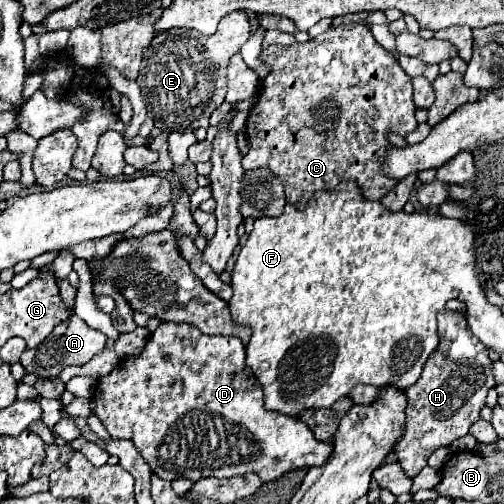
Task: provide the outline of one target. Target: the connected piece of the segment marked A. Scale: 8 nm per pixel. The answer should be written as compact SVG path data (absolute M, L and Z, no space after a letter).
M70 312L70 316L62 324L58 324L52 330L52 334L38 348L22 352L20 364L26 368L26 372L38 374L42 378L54 378L54 376L60 374L60 370L64 366L86 364L90 358L94 358L96 354L100 354L106 348L106 342L108 342L106 334L102 334L100 330L90 328L84 320L80 320L78 316L74 316L74 312Z

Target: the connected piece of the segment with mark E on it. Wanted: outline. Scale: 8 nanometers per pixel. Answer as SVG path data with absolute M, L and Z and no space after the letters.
M242 10L224 16L214 36L202 36L184 28L170 28L170 32L154 36L142 56L140 76L136 80L154 126L164 132L206 128L212 110L218 108L226 96L228 60L232 54L240 52L248 36L250 20Z

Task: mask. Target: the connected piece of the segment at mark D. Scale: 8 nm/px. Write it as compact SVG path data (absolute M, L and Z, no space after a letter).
M158 326L140 356L136 358L126 358L120 360L118 366L104 376L94 390L94 414L100 418L100 422L104 424L104 428L108 430L108 434L112 438L126 438L132 440L134 446L138 448L138 452L144 456L144 460L150 464L152 472L158 474L162 480L176 480L176 478L188 478L188 480L198 480L204 476L214 476L214 478L230 478L230 476L244 476L248 472L254 472L262 482L272 482L278 476L294 470L294 468L310 468L310 466L322 466L330 454L332 454L332 442L320 442L314 438L314 434L310 432L310 428L298 420L298 418L290 418L290 416L282 416L280 412L270 412L264 410L264 402L262 402L262 388L256 384L254 376L250 374L250 370L246 368L246 350L240 338L234 336L206 336L202 334L196 326Z

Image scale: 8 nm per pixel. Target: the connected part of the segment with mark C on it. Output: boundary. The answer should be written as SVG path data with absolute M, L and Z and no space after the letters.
M350 22L350 24L344 24L340 28L326 30L318 38L312 38L312 40L308 40L304 44L294 42L290 46L268 46L268 48L262 50L260 62L264 66L272 68L272 70L264 78L260 78L258 102L252 106L250 116L246 120L246 136L248 136L248 142L250 142L250 150L242 158L242 168L244 170L266 168L280 184L284 184L286 202L294 204L296 208L300 208L302 204L306 204L306 200L310 200L310 196L314 196L316 192L320 192L320 190L334 190L344 180L354 180L358 184L360 192L362 192L362 198L366 198L366 200L380 200L392 188L392 184L396 184L396 180L384 178L384 174L382 174L382 162L384 162L384 156L386 156L386 148L392 144L386 139L386 130L404 136L404 134L410 134L412 130L416 130L416 126L418 126L418 122L414 118L416 106L412 102L412 80L400 68L400 64L396 62L396 56L392 52L386 52L382 46L378 46L376 40L372 38L372 32L366 26Z

